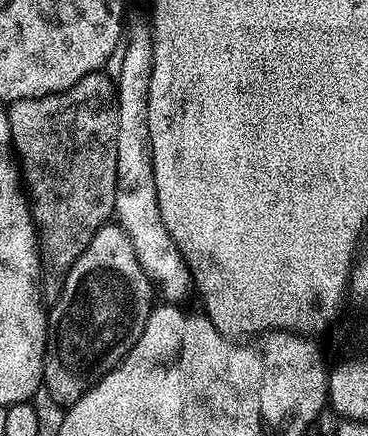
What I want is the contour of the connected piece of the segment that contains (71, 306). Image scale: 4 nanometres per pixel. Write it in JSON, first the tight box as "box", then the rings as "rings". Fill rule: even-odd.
{"box":[43,224,155,408],"rings":[[[119,224],[100,226],[91,236],[91,244],[83,248],[79,260],[71,268],[63,284],[61,294],[52,303],[47,314],[45,336],[45,363],[43,364],[43,388],[55,396],[59,405],[66,408],[75,404],[111,368],[115,368],[127,356],[127,352],[139,340],[147,324],[147,316],[155,305],[155,287],[135,256],[135,244]]]}

